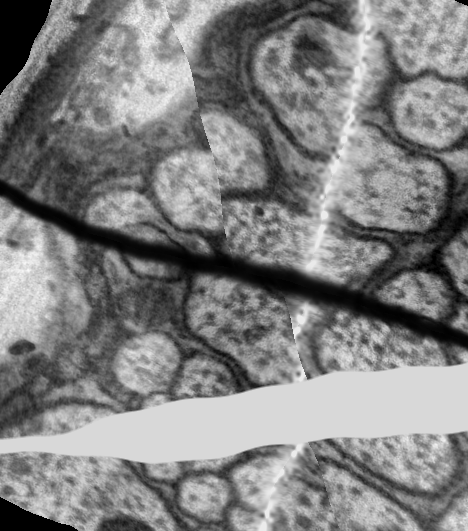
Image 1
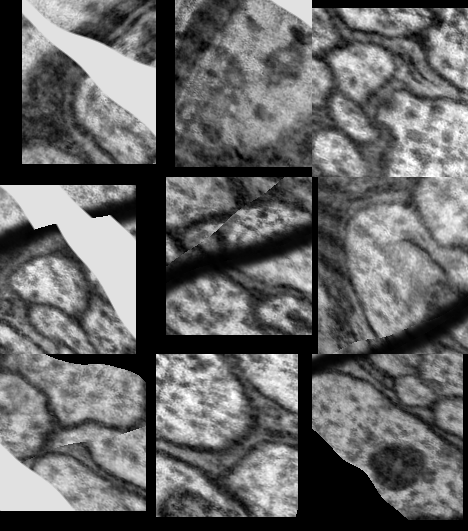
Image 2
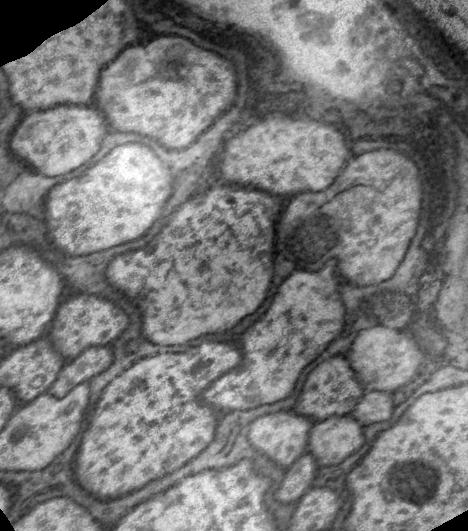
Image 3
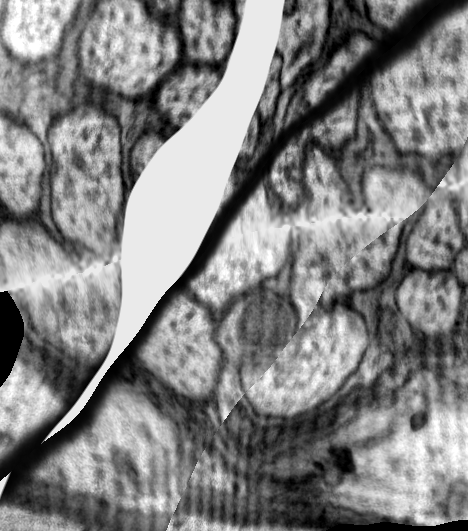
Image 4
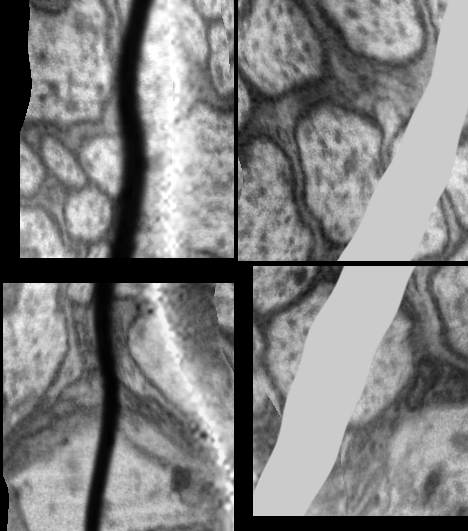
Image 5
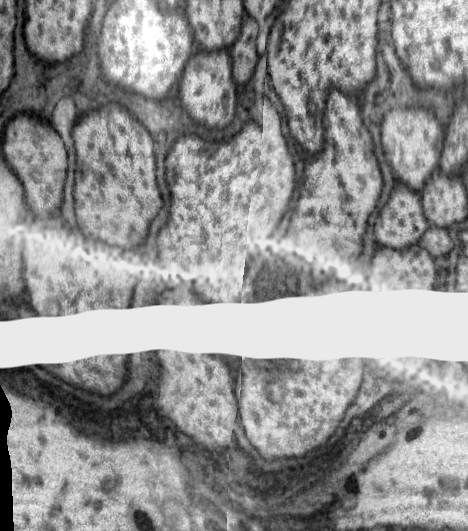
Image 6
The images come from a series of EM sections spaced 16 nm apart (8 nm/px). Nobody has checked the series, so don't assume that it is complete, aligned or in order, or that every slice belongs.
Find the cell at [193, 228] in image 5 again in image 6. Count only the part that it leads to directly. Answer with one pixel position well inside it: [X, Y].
[230, 221]

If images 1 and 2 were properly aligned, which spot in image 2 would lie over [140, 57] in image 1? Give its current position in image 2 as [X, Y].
[243, 80]

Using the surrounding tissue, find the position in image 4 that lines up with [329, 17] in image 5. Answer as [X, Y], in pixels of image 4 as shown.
[70, 19]

